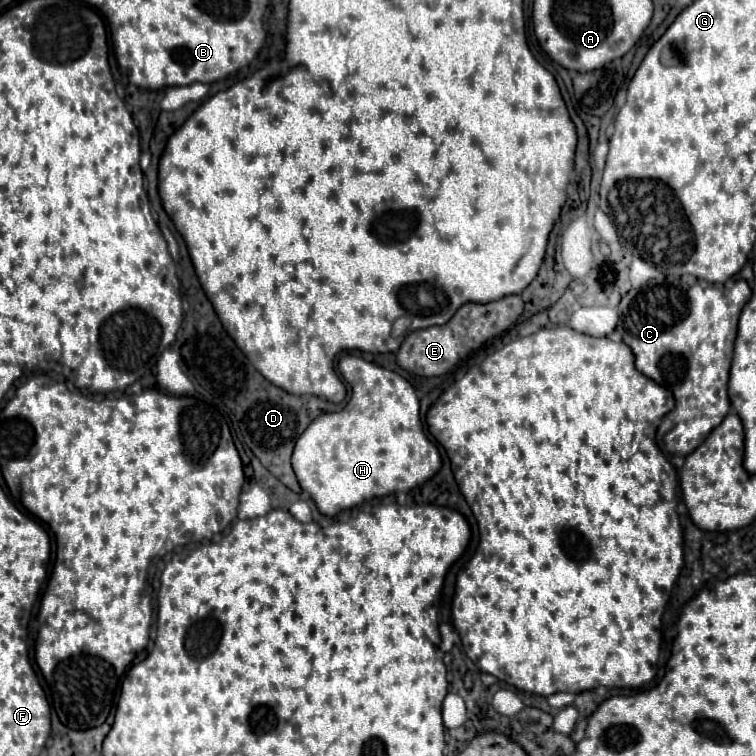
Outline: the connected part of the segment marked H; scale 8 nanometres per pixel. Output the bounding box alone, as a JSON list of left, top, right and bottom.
[291,355,441,515]

